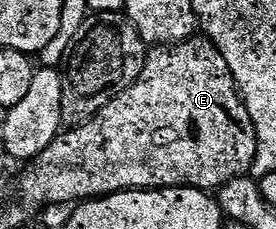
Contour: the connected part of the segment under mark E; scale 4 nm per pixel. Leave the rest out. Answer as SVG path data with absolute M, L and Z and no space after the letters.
M196 36L172 46L148 49L140 81L120 92L88 122L60 132L53 144L26 167L23 194L29 205L47 206L50 202L78 204L123 190L163 190L166 186L192 186L215 192L229 180L244 177L250 171L256 150L255 129L239 97L229 64L225 64L210 38Z

